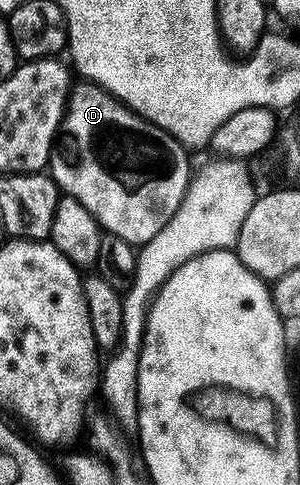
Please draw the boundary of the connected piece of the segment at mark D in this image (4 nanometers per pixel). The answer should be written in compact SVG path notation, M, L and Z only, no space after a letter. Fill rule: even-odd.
M88 81L78 84L67 96L63 134L56 140L53 154L49 157L51 178L68 198L87 208L110 236L132 245L151 241L151 237L171 221L175 209L179 209L183 201L191 178L190 152L171 133L143 118L125 103L120 103L111 92Z

